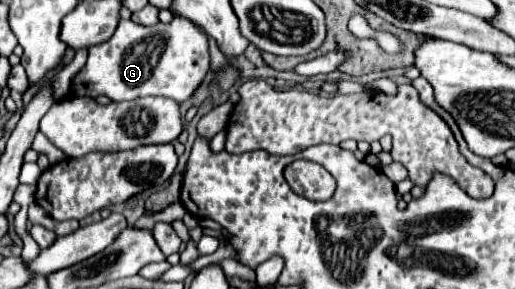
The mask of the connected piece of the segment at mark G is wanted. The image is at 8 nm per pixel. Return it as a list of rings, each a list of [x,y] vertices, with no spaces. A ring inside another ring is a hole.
[[[173,18],[169,24],[141,26],[131,20],[119,20],[115,34],[89,50],[85,68],[75,76],[71,92],[77,84],[85,84],[81,74],[87,74],[87,96],[107,96],[113,102],[135,100],[143,96],[165,96],[175,102],[189,100],[203,84],[209,72],[209,40],[189,20]]]

